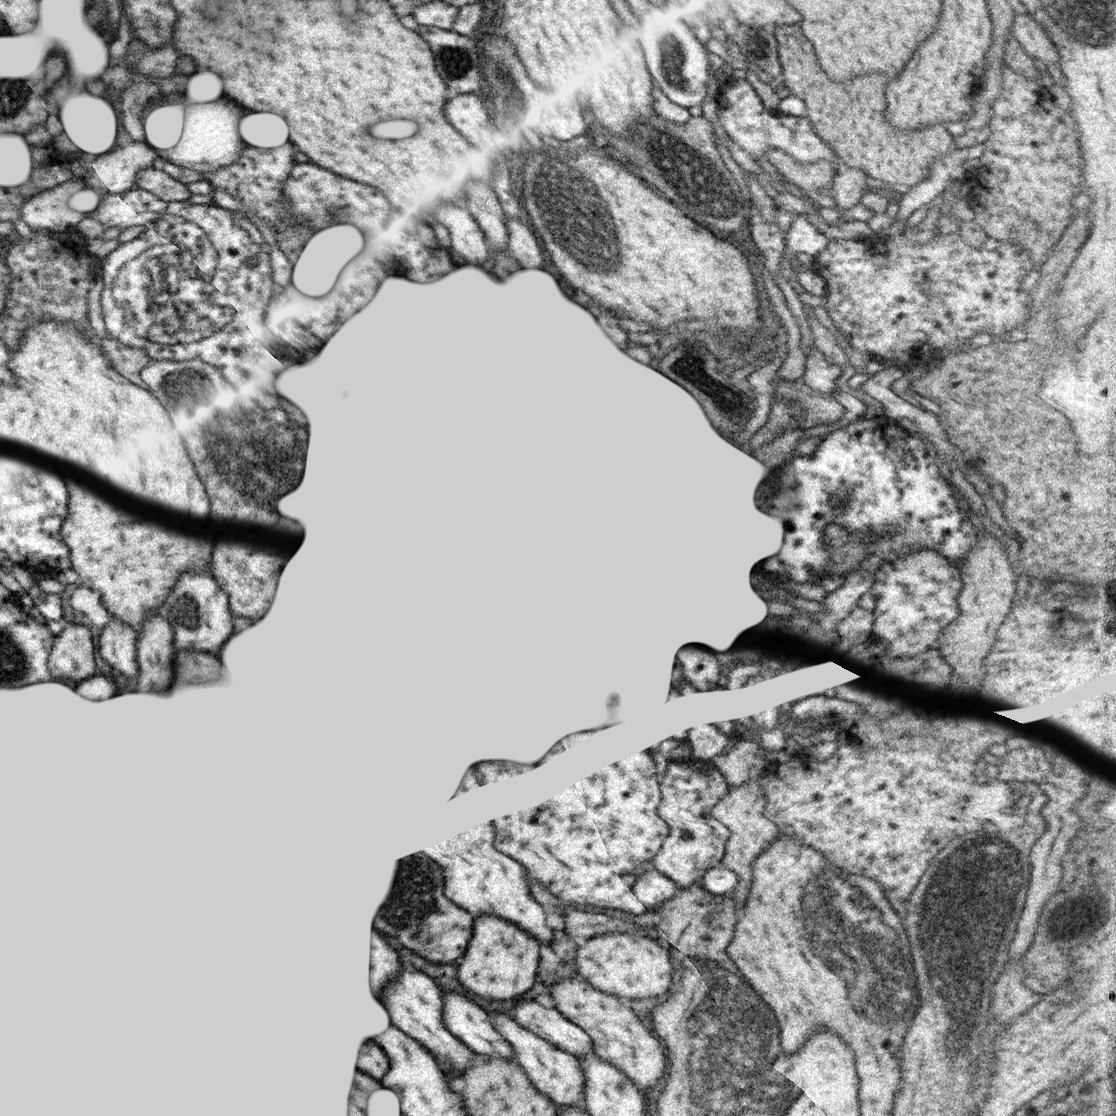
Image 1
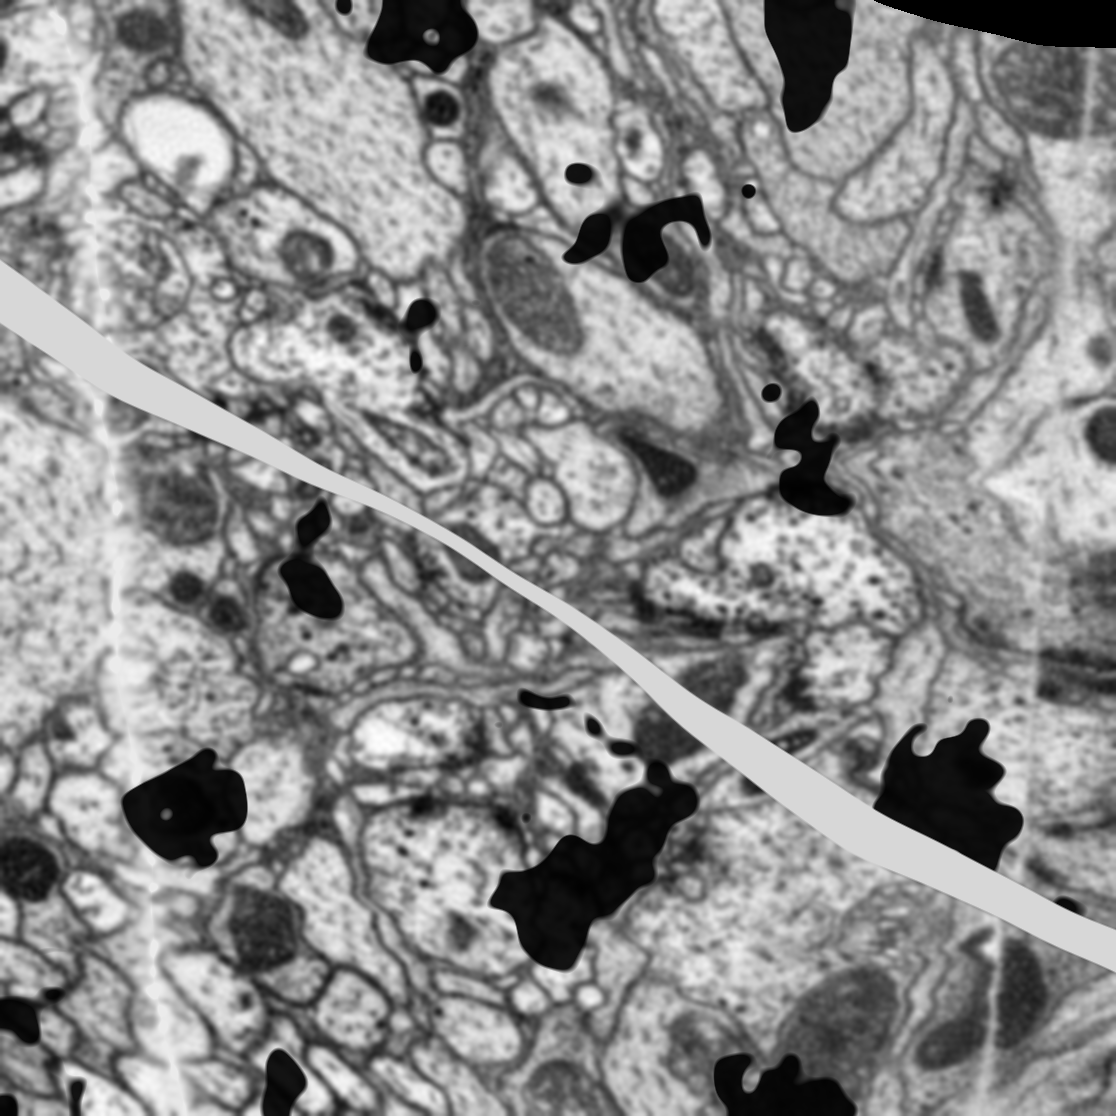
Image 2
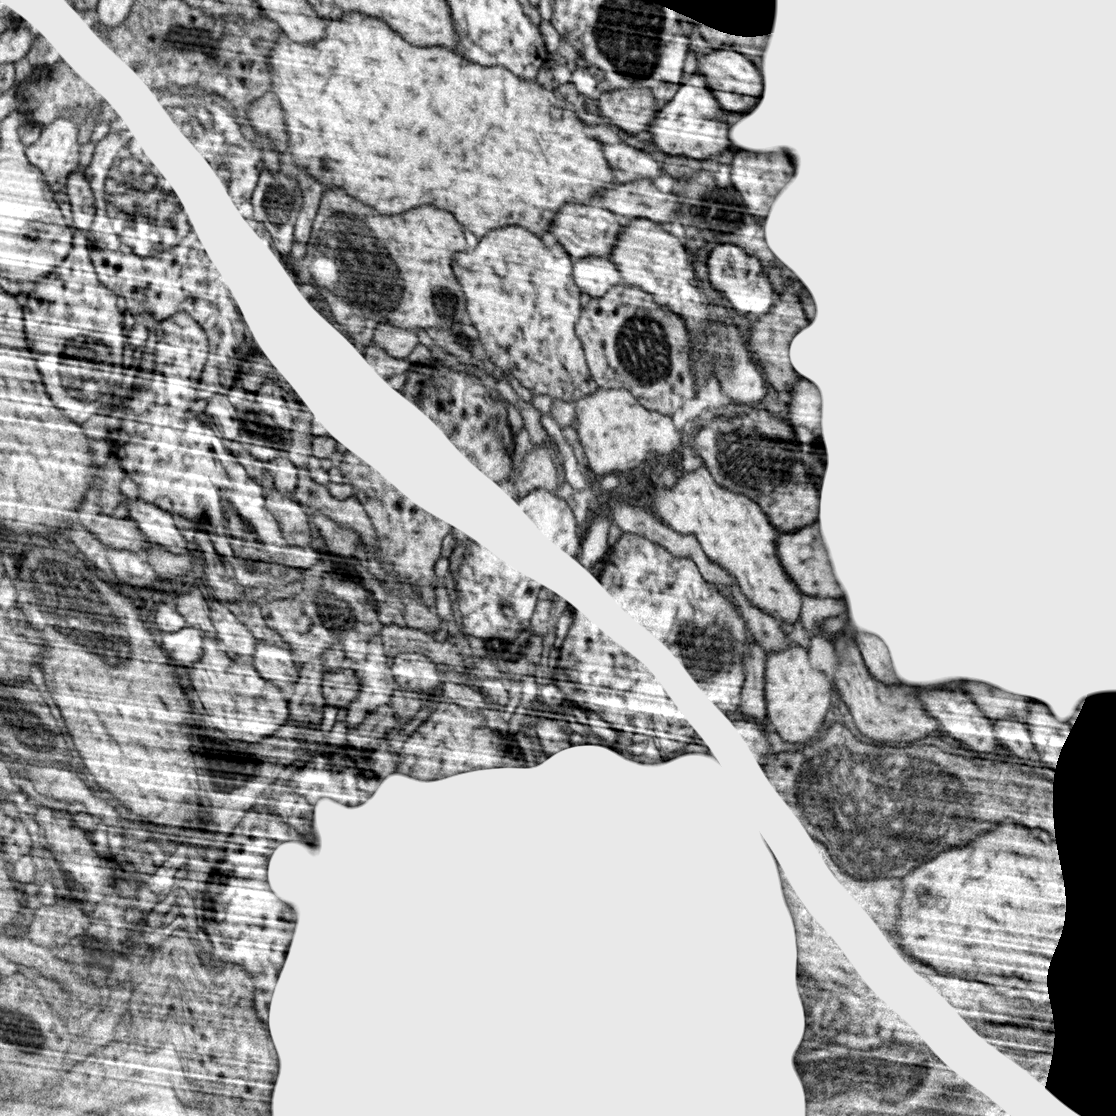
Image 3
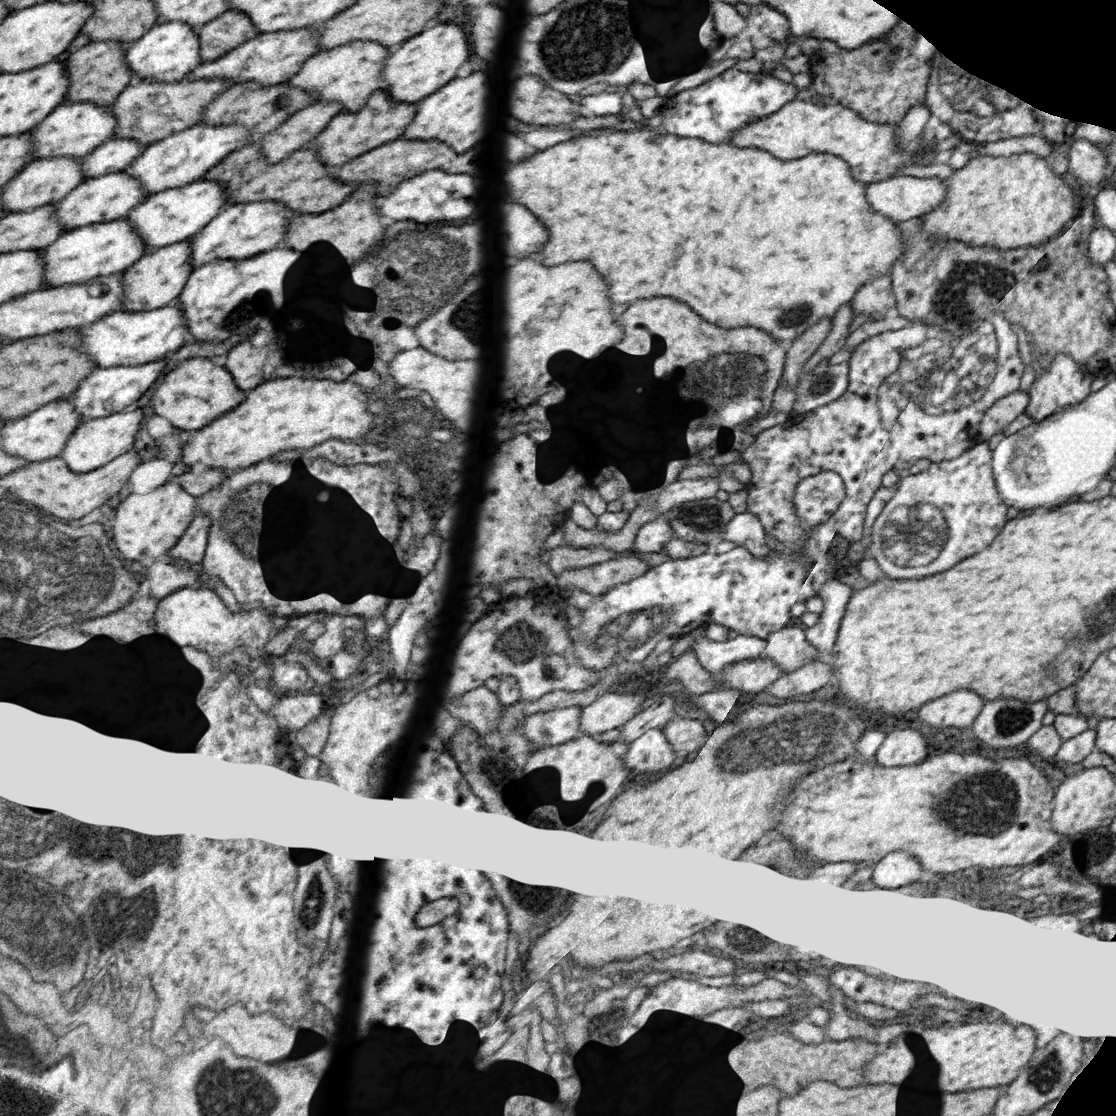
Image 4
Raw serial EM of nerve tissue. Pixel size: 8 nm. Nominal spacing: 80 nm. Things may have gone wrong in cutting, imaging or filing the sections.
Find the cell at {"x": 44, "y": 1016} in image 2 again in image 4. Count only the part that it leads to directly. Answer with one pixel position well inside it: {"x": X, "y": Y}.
{"x": 298, "y": 132}

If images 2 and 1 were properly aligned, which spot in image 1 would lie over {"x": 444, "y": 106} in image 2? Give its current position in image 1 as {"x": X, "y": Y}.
{"x": 465, "y": 59}

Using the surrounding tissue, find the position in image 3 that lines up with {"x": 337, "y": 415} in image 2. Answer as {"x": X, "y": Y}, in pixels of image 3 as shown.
{"x": 222, "y": 442}

